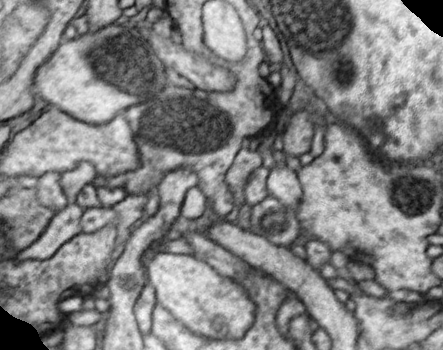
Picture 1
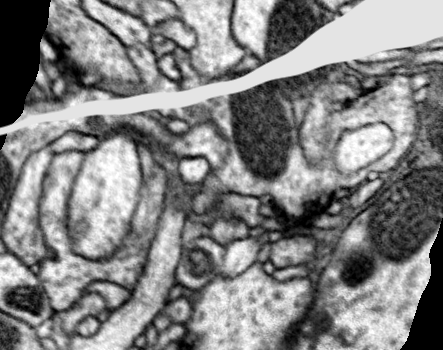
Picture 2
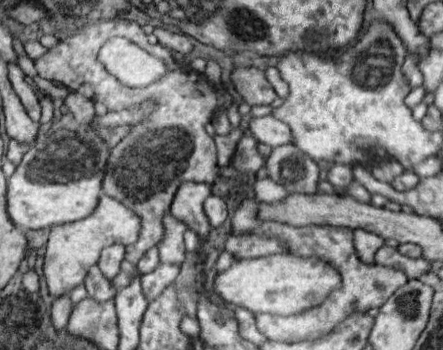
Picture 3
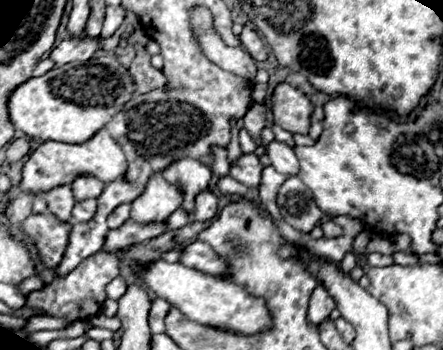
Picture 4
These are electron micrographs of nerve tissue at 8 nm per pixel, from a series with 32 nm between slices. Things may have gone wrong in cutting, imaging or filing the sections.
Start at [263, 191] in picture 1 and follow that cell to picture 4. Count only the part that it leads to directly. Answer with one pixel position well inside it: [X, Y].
[247, 170]

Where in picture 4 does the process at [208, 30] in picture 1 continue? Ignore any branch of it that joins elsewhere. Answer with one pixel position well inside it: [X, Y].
[237, 60]

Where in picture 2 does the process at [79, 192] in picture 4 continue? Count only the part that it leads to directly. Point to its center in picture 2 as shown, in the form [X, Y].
[184, 37]

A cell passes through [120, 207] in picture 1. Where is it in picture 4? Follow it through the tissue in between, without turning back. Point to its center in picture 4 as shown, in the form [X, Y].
[160, 200]

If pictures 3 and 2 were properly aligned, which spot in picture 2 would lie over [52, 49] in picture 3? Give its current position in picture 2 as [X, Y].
[414, 92]

